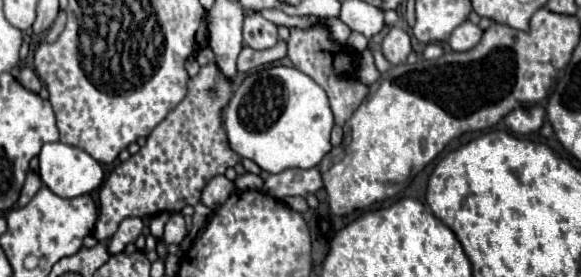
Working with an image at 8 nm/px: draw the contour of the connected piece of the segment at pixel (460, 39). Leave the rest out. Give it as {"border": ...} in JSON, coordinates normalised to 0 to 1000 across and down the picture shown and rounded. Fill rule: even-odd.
{"border":[[[797,79],[790,87],[776,130],[773,130],[773,166],[783,181],[783,188],[797,188],[797,181],[811,181],[831,130],[831,108],[814,87],[814,79]]]}

